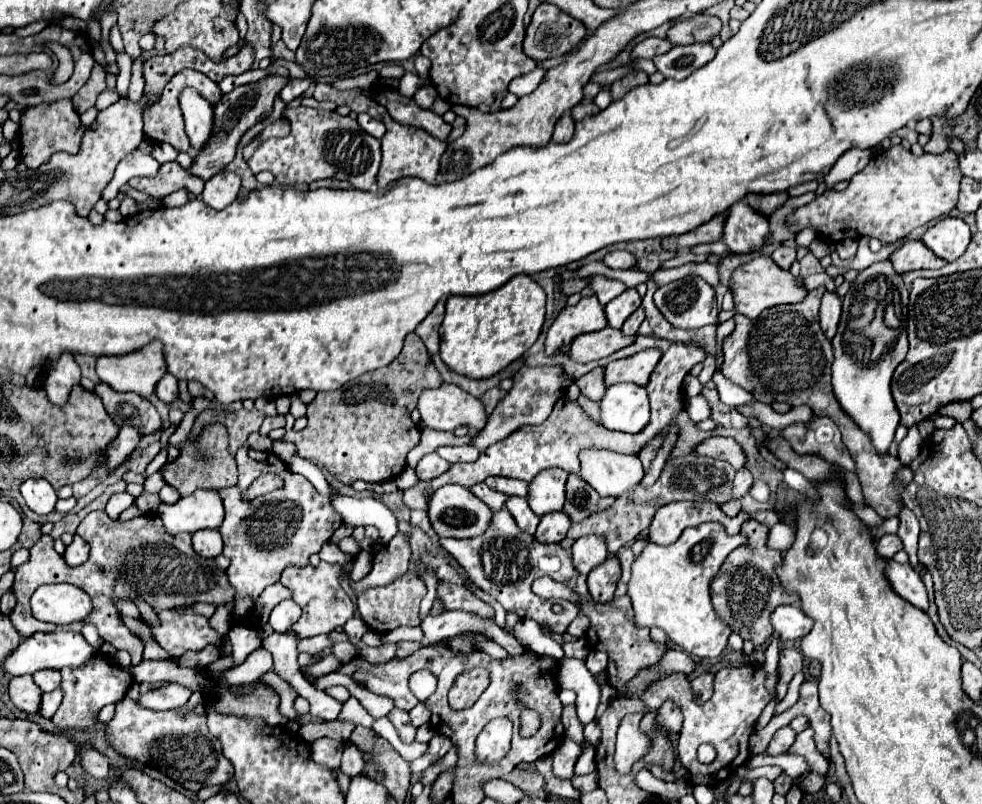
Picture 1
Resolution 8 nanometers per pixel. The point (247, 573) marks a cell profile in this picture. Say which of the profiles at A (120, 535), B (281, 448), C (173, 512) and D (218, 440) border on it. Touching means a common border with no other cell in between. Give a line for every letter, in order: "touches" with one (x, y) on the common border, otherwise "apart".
A: touches (230, 585)
B: touches (278, 456)
C: touches (223, 508)
D: touches (237, 468)

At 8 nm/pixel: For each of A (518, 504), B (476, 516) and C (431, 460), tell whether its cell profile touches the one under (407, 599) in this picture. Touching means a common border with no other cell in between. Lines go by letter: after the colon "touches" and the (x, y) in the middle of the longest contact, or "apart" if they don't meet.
A: apart
B: apart
C: apart

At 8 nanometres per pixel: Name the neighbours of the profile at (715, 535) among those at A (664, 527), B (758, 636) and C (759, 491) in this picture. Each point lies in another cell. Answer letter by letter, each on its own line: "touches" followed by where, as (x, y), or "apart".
A: touches (694, 526)
B: touches (716, 574)
C: apart

